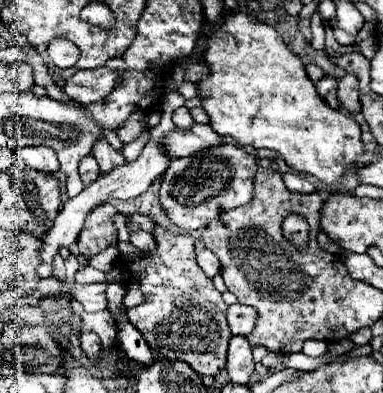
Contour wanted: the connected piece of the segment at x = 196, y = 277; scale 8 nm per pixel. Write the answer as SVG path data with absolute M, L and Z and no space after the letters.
M155 224L155 250L153 252L141 252L139 258L135 260L123 260L119 258L119 262L123 262L123 270L127 272L127 282L137 280L139 288L143 292L143 302L135 308L127 310L129 322L143 334L145 342L149 344L149 348L167 358L167 360L185 360L199 376L217 376L221 374L221 370L225 368L225 356L227 356L227 346L229 346L229 324L227 324L227 304L221 298L221 292L215 290L213 280L199 268L197 260L195 260L195 250L193 250L193 236L187 234L175 234L165 226Z

